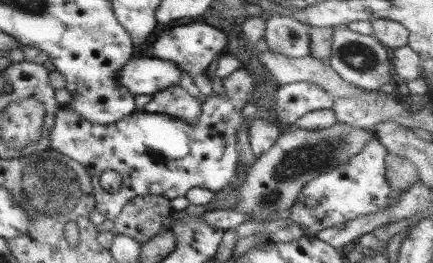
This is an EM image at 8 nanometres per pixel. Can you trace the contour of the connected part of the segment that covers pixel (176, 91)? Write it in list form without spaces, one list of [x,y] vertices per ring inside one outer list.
[[[177,83],[164,88],[164,90],[154,92],[150,96],[150,100],[144,104],[143,111],[168,114],[192,125],[198,121],[198,116],[200,116],[200,104],[196,97],[190,96]]]

